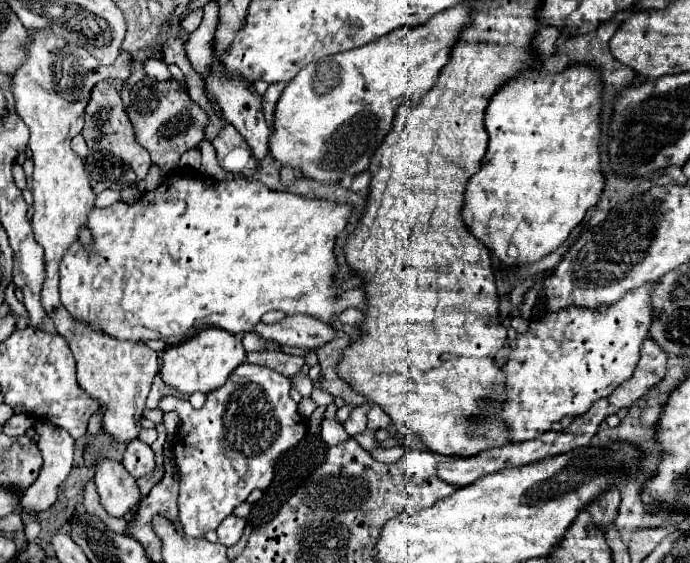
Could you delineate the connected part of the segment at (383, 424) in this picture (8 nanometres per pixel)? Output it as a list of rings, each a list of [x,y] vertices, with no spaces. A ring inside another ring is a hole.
[[[373,406],[367,415],[367,427],[371,430],[387,428],[391,425],[388,415],[379,407]]]

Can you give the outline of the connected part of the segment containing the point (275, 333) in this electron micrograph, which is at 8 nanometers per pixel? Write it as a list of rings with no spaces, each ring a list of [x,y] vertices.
[[[290,315],[284,317],[280,323],[266,325],[258,323],[254,329],[264,339],[276,341],[286,347],[298,347],[298,349],[318,349],[332,339],[336,339],[336,329],[328,323],[322,323],[308,315]]]

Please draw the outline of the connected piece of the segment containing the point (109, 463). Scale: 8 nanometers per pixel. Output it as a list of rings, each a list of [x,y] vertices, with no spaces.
[[[98,453],[94,481],[100,503],[110,517],[124,517],[140,503],[140,489],[136,479],[124,469],[120,461],[102,457]]]

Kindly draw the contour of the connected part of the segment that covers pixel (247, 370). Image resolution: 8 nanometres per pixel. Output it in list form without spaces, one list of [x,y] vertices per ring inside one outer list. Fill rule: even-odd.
[[[242,363],[224,387],[208,393],[202,409],[194,409],[186,397],[176,395],[158,401],[162,411],[174,411],[180,417],[174,459],[180,475],[180,525],[186,537],[204,537],[254,489],[264,491],[274,479],[276,459],[304,439],[308,423],[298,413],[290,389],[288,377],[262,365]]]

